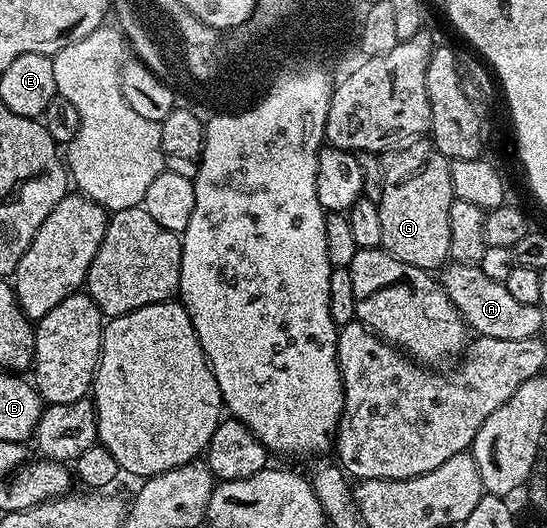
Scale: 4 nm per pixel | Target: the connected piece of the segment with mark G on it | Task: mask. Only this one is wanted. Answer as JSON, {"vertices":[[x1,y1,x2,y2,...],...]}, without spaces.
{"vertices":[[412,141,390,152,383,159,383,196,378,201,382,250,428,273,442,268,451,254,449,209,455,199,450,162,430,142]]}

